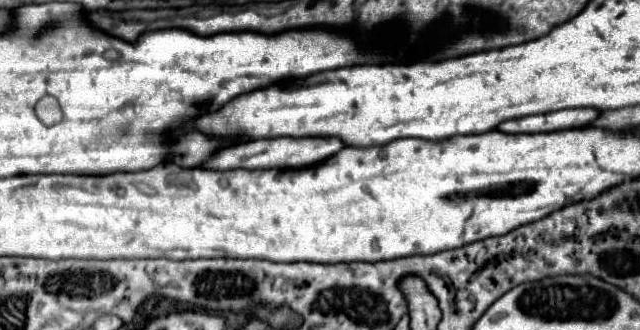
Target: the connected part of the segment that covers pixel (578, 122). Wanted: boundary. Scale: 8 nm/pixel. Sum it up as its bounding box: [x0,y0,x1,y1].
[497,108,599,134]

